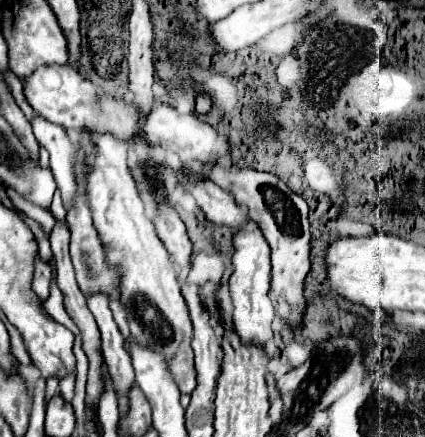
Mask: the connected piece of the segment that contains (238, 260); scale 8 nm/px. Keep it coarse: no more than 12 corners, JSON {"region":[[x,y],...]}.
{"region":[[253,220],[233,230],[233,330],[267,348],[269,244]]}

